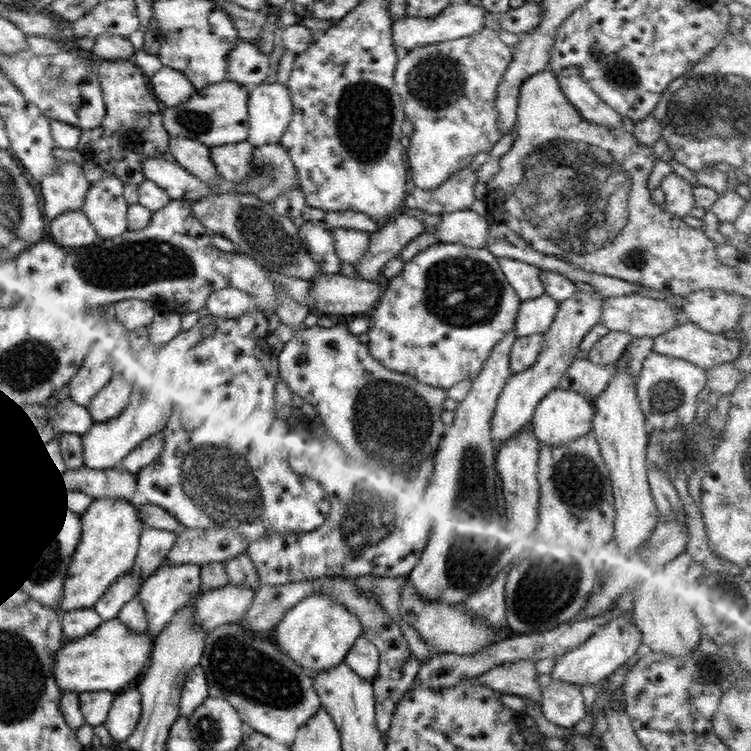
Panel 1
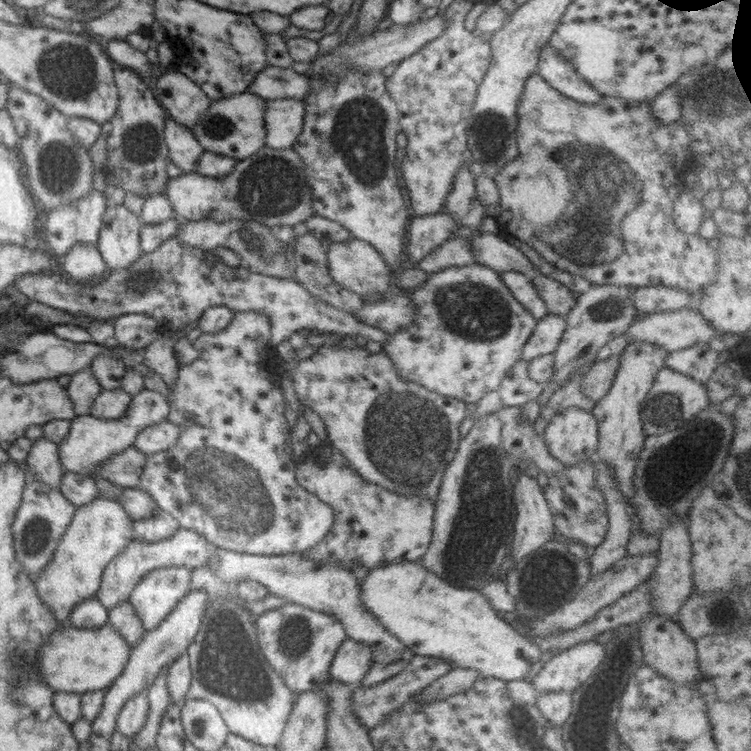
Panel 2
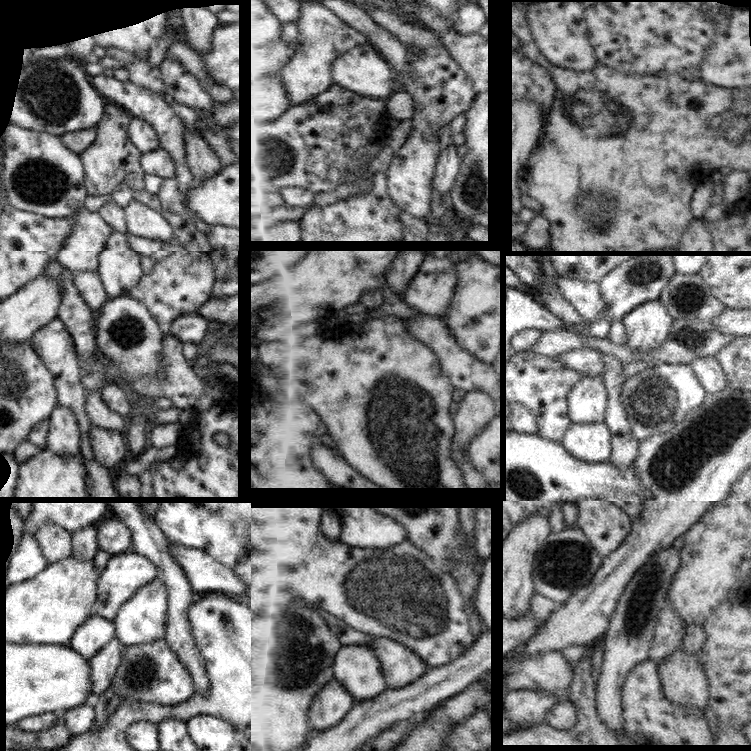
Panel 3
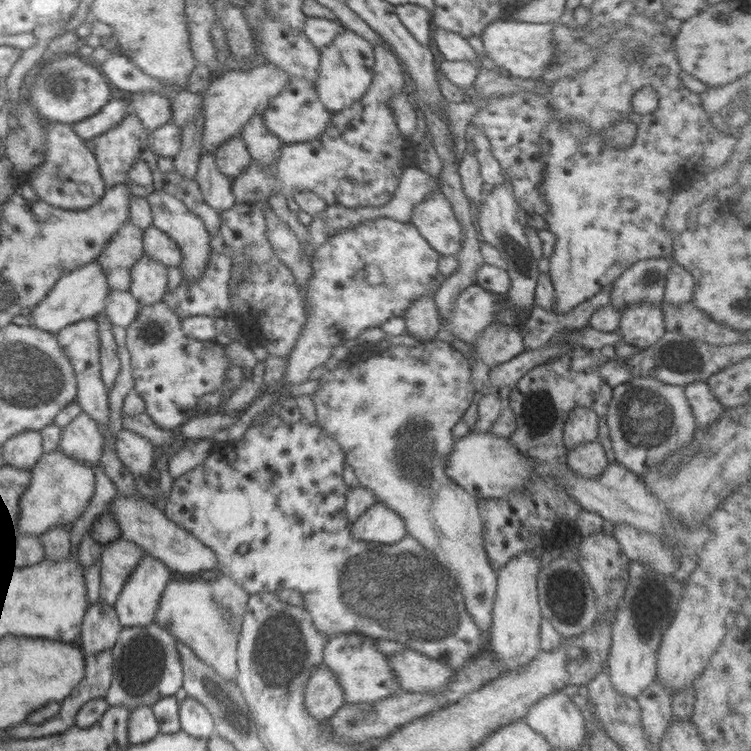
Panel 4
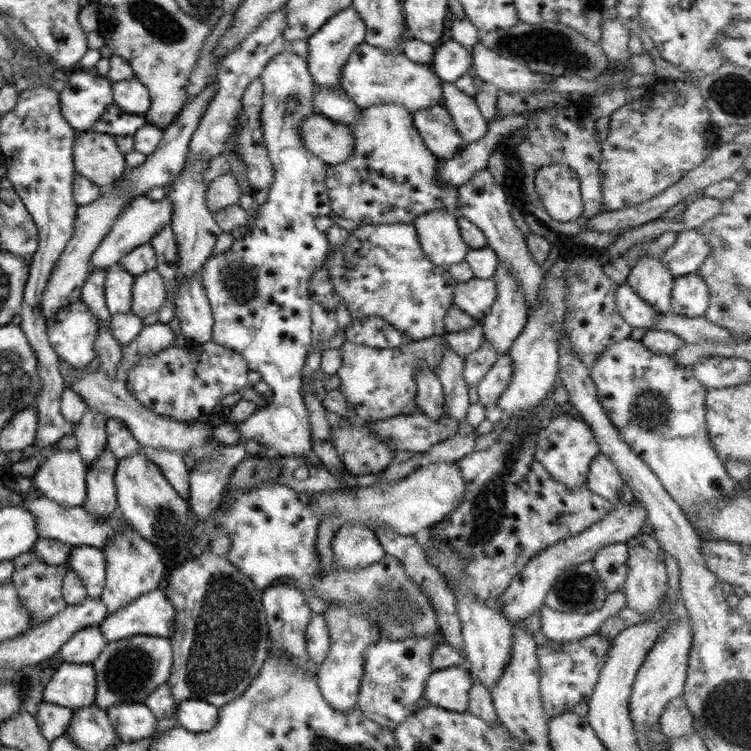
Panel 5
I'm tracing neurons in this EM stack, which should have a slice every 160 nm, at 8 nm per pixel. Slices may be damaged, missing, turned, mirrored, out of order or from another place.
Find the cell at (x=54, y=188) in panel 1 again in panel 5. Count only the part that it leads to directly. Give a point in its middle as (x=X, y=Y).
(x=118, y=290)

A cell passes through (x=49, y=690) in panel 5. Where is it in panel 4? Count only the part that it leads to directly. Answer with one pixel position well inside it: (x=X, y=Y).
(x=98, y=673)

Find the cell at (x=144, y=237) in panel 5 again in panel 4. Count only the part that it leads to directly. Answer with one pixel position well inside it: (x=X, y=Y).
(x=78, y=297)

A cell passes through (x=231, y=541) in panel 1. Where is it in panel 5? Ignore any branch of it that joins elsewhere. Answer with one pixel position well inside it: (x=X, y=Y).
(x=87, y=563)

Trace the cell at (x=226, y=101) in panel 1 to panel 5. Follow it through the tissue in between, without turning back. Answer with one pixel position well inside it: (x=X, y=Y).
(x=331, y=143)

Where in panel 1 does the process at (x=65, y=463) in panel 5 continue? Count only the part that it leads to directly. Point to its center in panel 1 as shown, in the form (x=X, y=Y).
(x=94, y=375)

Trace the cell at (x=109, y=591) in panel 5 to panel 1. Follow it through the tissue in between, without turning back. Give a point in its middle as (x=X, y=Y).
(x=165, y=592)

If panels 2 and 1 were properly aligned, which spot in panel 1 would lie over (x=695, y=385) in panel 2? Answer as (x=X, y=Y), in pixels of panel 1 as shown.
(x=691, y=374)

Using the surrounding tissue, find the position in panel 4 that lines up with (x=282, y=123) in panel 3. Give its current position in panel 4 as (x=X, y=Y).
(x=306, y=135)

